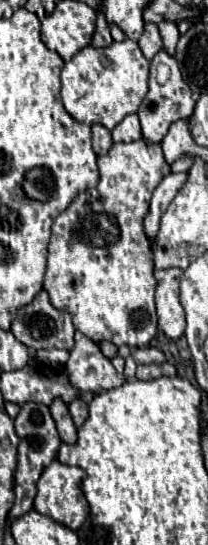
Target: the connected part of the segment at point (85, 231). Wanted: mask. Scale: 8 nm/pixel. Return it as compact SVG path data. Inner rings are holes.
M145 139L135 143L115 143L107 155L97 157L97 165L101 173L99 185L79 193L73 203L53 221L43 287L49 293L51 303L57 309L69 311L75 329L91 341L99 343L107 339L117 347L143 347L157 333L157 281L153 275L151 239L143 231L143 219L149 211L149 201L155 187L171 171L171 167L163 157L161 145L149 145Z

